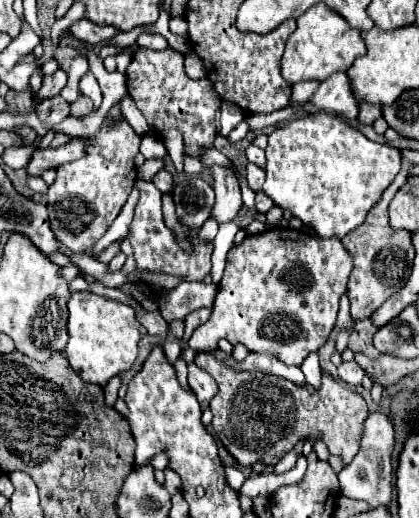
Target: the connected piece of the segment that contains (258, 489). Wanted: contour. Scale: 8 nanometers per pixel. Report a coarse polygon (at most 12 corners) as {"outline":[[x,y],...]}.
{"outline":[[301,455],[287,473],[249,477],[241,495],[269,497],[283,485],[303,479],[307,459]]}

